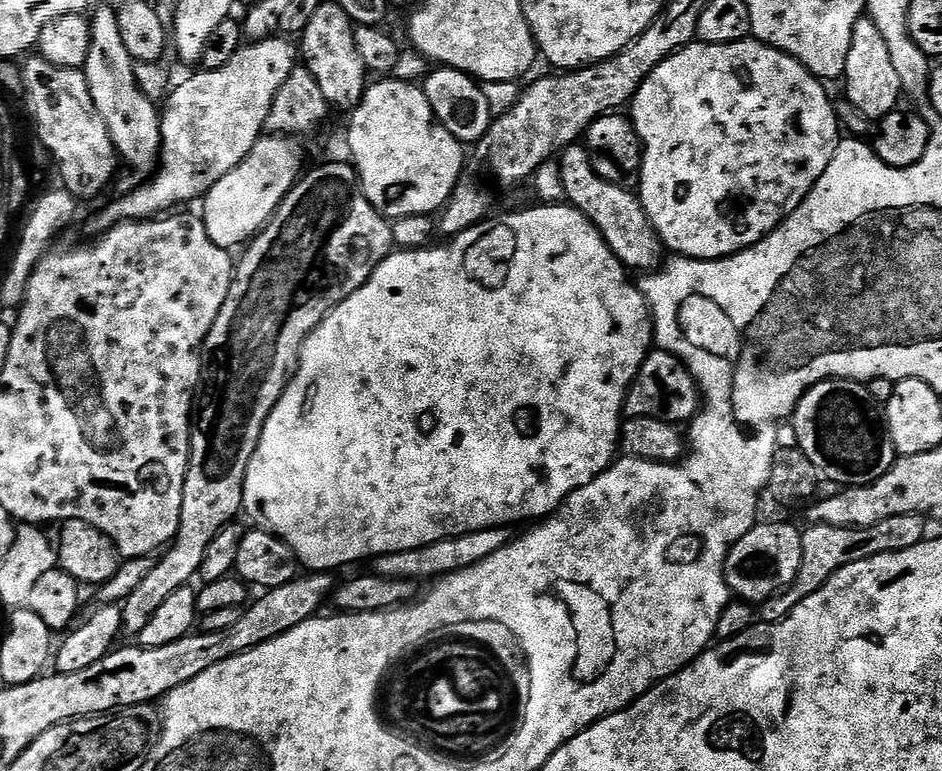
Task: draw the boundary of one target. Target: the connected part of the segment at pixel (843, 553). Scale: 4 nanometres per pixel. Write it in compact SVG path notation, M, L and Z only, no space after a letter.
M894 514L894 518L882 518L878 526L866 526L865 528L808 524L803 529L802 566L798 570L798 578L794 578L792 587L785 588L777 596L771 596L765 604L759 605L759 623L782 622L794 610L794 606L798 606L798 602L806 602L806 598L810 598L810 594L817 592L835 572L854 562L862 562L878 554L901 552L910 550L910 546L918 546L926 539L924 524L926 524L925 517L914 514Z

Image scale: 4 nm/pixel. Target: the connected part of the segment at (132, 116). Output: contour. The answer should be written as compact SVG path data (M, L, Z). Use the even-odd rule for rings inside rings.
M97 7L91 13L92 37L90 54L83 66L84 77L90 86L94 106L110 130L110 138L116 147L116 155L137 172L140 178L151 177L160 158L160 117L157 105L138 86L136 64L118 34L116 8Z

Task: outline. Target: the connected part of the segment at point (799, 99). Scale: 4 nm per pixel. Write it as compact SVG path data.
M755 38L739 40L733 44L701 44L693 42L666 58L642 82L636 95L630 101L630 119L644 145L644 161L640 167L640 186L638 195L646 210L648 220L660 235L661 242L669 253L689 260L722 260L736 252L752 248L759 240L780 227L791 212L810 194L810 190L826 174L826 166L832 161L838 143L838 125L834 100L828 97L823 83L817 80L808 69L789 56L768 44L761 44Z

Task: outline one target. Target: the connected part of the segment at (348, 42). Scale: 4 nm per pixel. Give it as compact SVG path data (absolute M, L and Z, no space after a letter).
M326 2L314 10L314 18L304 28L303 63L314 74L322 94L326 94L326 102L333 109L345 108L351 110L360 104L366 89L370 84L370 73L358 55L358 46L354 46L354 25L346 10L334 2Z

